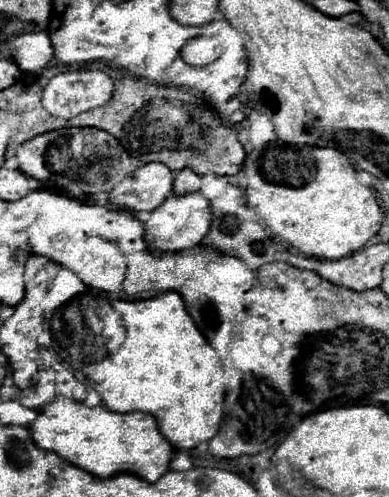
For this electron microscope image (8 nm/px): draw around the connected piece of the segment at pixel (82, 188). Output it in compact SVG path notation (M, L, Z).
M63 127L37 135L19 145L17 161L19 171L23 171L27 177L49 181L61 193L77 199L93 193L107 193L133 171L133 159L119 147L119 143L107 131L91 127Z

